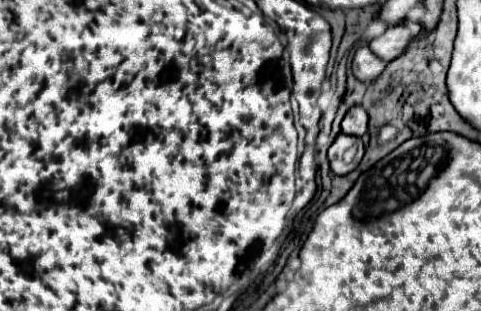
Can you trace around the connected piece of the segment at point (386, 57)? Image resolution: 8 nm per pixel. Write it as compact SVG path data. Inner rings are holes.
M402 24L400 26L390 26L382 36L378 36L370 42L370 50L378 58L382 58L384 62L390 62L392 58L400 56L408 48L412 36L414 34L408 26L402 26Z

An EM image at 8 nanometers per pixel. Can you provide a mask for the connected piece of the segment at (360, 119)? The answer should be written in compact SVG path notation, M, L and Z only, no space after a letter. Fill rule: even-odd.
M354 106L342 120L342 132L360 138L366 134L366 124L368 124L368 114L364 112L362 106Z

